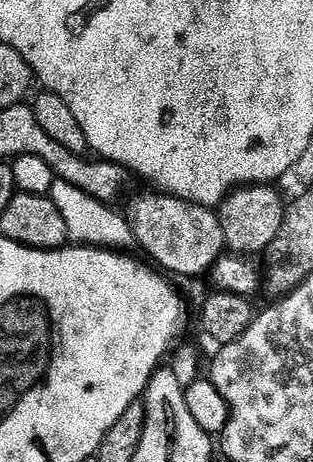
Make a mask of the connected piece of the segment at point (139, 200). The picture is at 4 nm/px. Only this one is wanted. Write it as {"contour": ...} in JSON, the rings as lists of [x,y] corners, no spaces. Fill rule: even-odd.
{"contour":[[[158,190],[147,191],[151,192],[143,192],[140,196],[133,197],[131,205],[125,209],[136,245],[140,249],[143,247],[152,256],[150,259],[172,277],[206,277],[225,255],[227,248],[218,211],[188,200],[179,200],[176,196],[164,195]]]}

